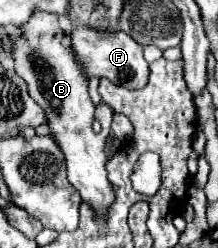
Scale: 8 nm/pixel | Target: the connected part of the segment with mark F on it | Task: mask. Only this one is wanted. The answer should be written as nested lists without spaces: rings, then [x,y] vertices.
[[[72,21],[72,33],[70,33],[70,41],[72,41],[72,49],[74,53],[80,57],[82,65],[88,71],[88,77],[98,75],[98,77],[106,77],[112,83],[118,83],[126,89],[138,89],[146,85],[146,79],[150,75],[148,71],[148,63],[142,57],[142,45],[136,43],[130,35],[126,35],[124,31],[94,31],[88,25],[80,25],[76,21]]]

